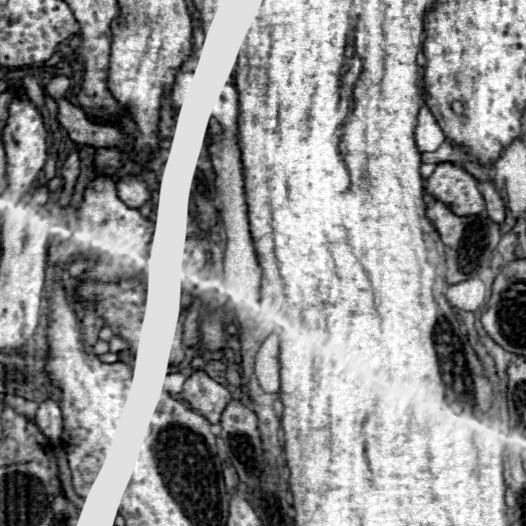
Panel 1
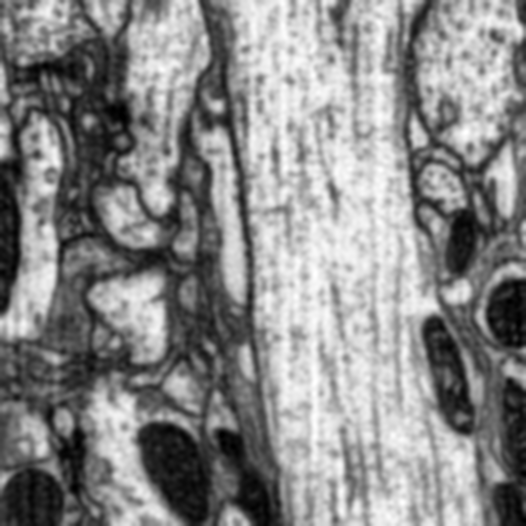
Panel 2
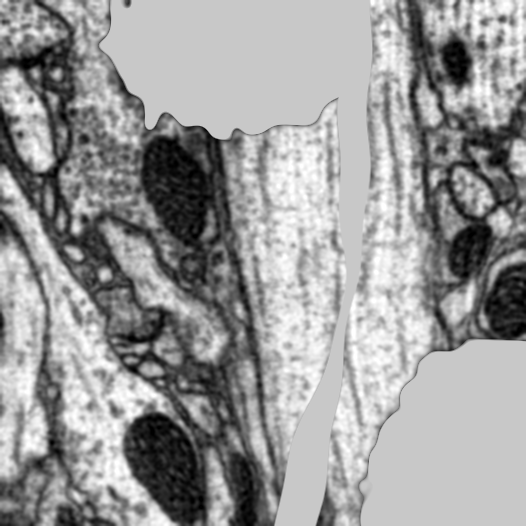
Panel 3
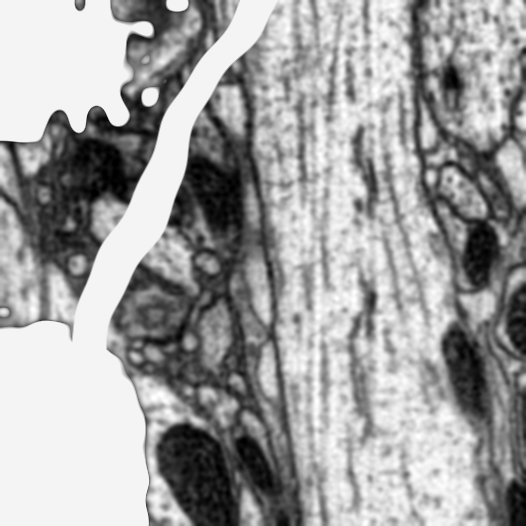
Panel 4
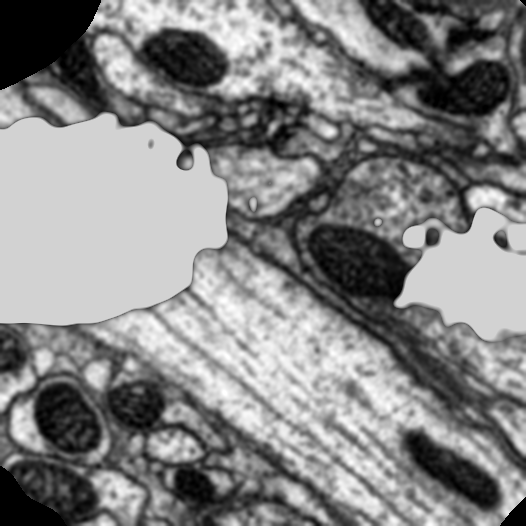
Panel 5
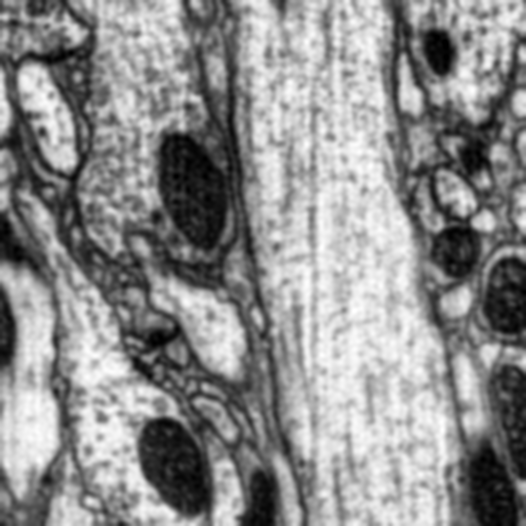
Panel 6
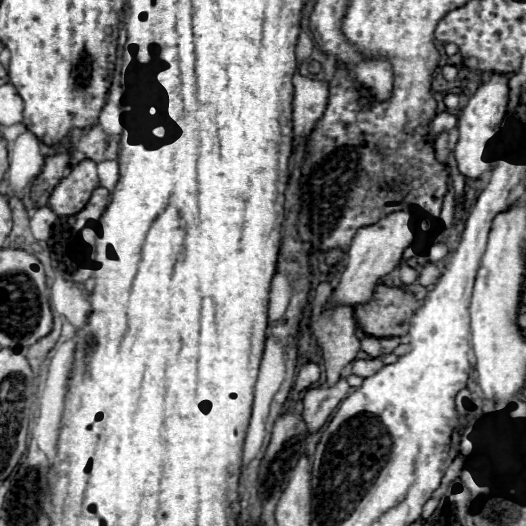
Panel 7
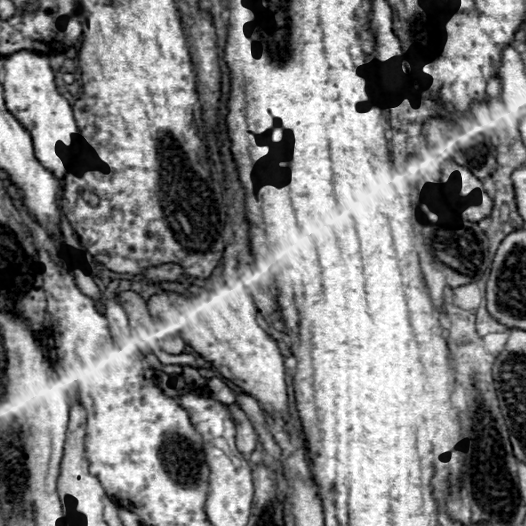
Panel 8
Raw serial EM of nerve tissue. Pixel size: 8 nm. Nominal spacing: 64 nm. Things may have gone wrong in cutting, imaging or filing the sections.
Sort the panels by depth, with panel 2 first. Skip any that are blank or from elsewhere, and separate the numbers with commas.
2, 1, 4, 7, 3, 6, 5, 8

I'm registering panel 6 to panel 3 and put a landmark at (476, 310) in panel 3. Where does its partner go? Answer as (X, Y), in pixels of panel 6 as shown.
(473, 310)

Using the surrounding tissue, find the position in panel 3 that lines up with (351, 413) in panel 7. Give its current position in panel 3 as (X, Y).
(165, 412)

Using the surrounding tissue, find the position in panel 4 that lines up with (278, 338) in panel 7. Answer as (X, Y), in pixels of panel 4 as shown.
(265, 347)

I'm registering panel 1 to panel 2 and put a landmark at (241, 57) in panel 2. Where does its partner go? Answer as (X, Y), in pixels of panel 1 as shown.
(252, 59)

